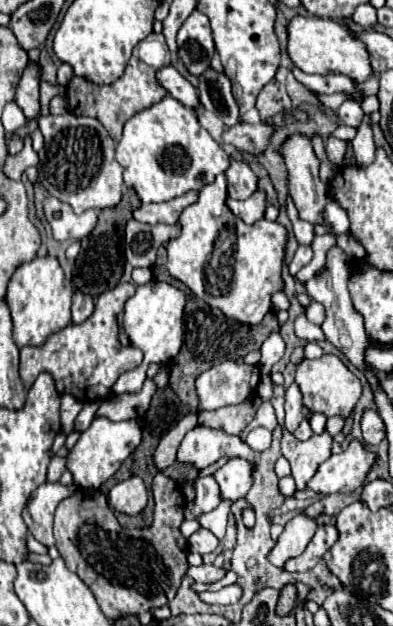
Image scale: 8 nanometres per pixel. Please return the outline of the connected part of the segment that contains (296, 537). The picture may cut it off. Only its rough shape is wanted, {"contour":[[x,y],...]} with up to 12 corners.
{"contour":[[296,514],[284,526],[268,554],[274,566],[304,552],[316,518]]}

